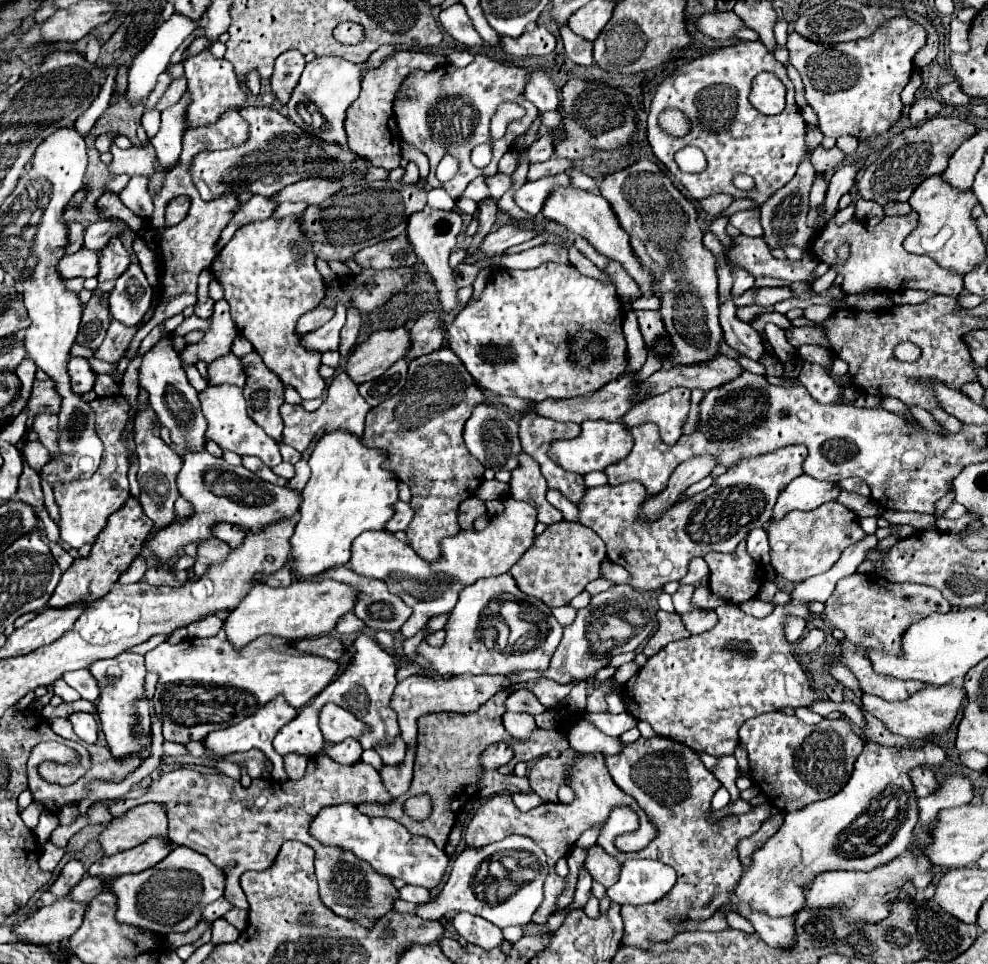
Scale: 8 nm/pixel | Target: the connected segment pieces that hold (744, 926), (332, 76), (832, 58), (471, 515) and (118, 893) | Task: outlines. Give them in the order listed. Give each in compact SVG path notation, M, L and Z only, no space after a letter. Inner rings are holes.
M729 913L727 915L728 925L734 929L743 930L747 933L755 932L751 923L736 913Z
M381 46L381 50L375 50L375 54L371 54L365 62L353 64L347 62L343 58L335 58L335 56L327 56L327 58L315 58L313 62L309 62L297 82L297 86L293 88L293 94L287 102L289 108L289 118L301 126L303 130L309 130L313 134L321 134L321 138L325 142L337 142L337 144L347 144L345 138L345 130L343 130L343 122L345 122L345 112L347 108L353 104L353 100L357 100L359 92L361 92L361 80L363 74L367 70L375 70L379 68L383 62L391 60L395 54L399 52L397 46ZM309 104L313 104L313 110L317 110L323 116L323 126L317 130L311 124L311 110Z
M901 16L901 18L893 18L891 22L887 22L883 28L879 28L869 38L855 40L855 42L841 42L835 46L811 42L811 40L803 38L801 34L791 32L789 40L787 40L787 50L789 50L789 62L799 70L799 74L803 78L805 98L819 118L819 130L833 138L851 134L857 140L865 142L869 138L883 134L897 122L897 118L903 110L903 102L901 102L899 94L909 82L913 56L923 44L925 44L925 30L919 24L915 24L913 20Z
M471 496L465 502L461 502L461 506L459 506L459 524L461 524L461 528L473 528L473 522L485 514L487 514L485 502L479 500L477 496Z
M173 846L171 854L163 858L157 866L143 870L139 874L125 874L105 880L105 890L111 890L117 898L117 912L115 920L139 928L153 930L155 934L169 934L169 932L189 932L201 920L201 908L215 902L223 896L225 888L225 874L213 868L213 862L195 850L187 850L181 846ZM141 894L141 906L139 906ZM171 910L177 912L193 912L193 922L171 922Z

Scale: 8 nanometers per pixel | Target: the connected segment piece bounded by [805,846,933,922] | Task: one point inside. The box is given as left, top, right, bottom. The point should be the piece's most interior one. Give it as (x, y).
(866, 895)

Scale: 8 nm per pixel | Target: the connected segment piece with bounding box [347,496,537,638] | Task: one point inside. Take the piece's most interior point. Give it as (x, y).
(430, 589)

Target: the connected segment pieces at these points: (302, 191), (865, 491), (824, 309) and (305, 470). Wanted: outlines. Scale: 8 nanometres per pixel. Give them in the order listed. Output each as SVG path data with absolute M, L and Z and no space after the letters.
M321 178L311 180L299 180L295 184L285 186L283 190L269 196L269 202L283 204L283 202L307 202L307 204L321 204L327 196L341 190L343 186L339 182L329 182Z
M847 478L847 480L839 482L839 486L841 486L843 490L857 492L857 494L861 494L861 496L869 496L869 494L871 494L871 492L869 492L869 486L867 486L863 480L859 480L859 478Z
M811 304L809 308L805 308L805 318L807 318L807 320L813 320L813 322L821 322L821 320L829 318L829 314L831 314L831 308L829 308L829 306Z
M301 458L298 463L294 465L295 475L293 479L289 480L289 486L295 490L303 490L310 477L310 467L306 458Z

